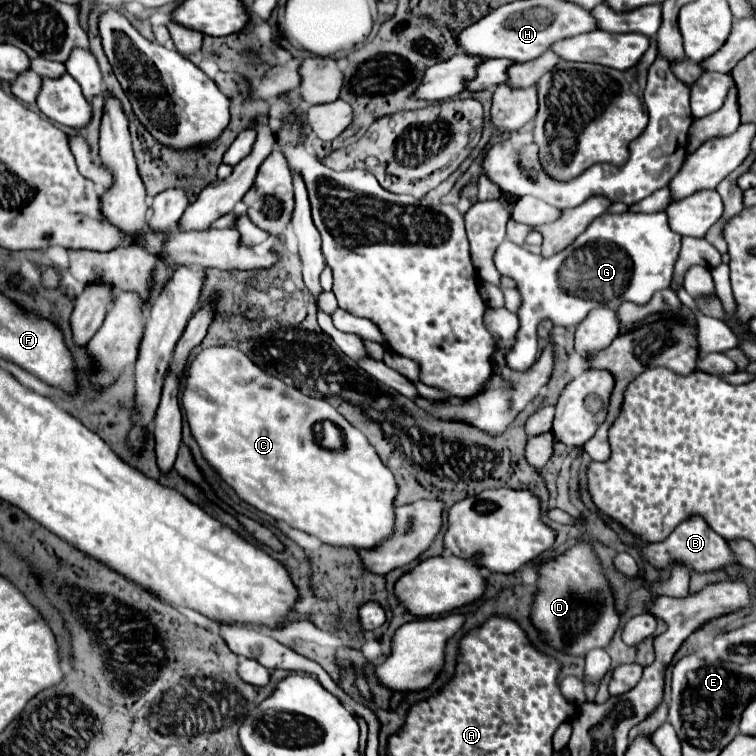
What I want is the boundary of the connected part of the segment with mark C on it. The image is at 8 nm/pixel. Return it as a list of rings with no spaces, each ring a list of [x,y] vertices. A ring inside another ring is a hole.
[[[218,346],[202,350],[188,366],[182,404],[188,414],[192,436],[196,438],[204,458],[244,502],[274,520],[284,520],[288,526],[320,538],[330,546],[372,550],[394,534],[394,500],[398,494],[394,474],[380,460],[374,446],[368,444],[368,438],[324,398],[306,396],[294,386],[284,384],[280,378],[268,376],[256,368],[256,364],[252,364],[252,360],[236,348]],[[324,420],[330,420],[342,428],[342,450],[326,450],[316,442],[314,424]]]

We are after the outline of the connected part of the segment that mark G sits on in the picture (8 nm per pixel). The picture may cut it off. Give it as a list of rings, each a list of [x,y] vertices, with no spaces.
[[[666,212],[602,214],[568,248],[550,258],[502,242],[494,254],[494,264],[502,276],[516,282],[522,300],[516,312],[520,328],[506,354],[508,368],[526,372],[536,362],[536,328],[544,320],[554,322],[554,326],[576,326],[590,310],[602,308],[604,300],[610,310],[618,310],[624,302],[648,304],[656,292],[670,286],[678,252],[680,236],[668,226]]]

